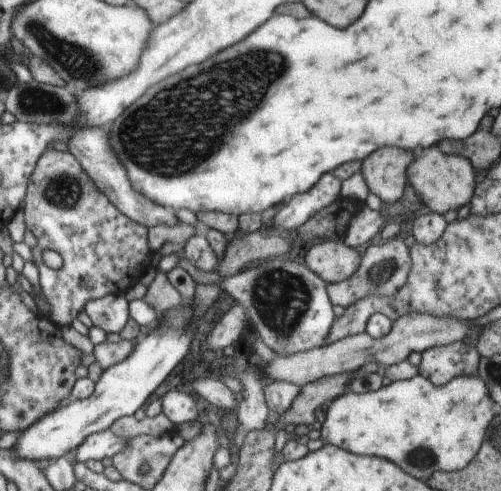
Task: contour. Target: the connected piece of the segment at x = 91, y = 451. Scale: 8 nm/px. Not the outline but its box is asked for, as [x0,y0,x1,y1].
[75,429,130,466]

